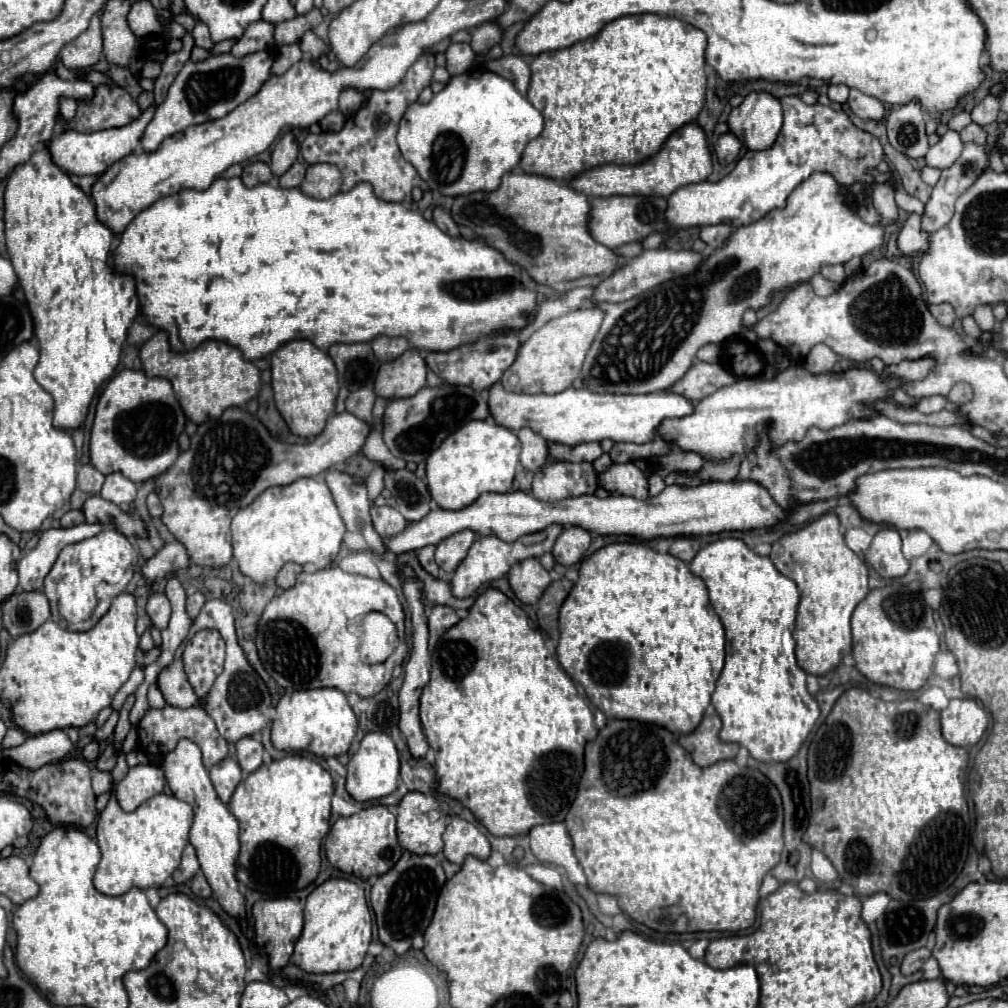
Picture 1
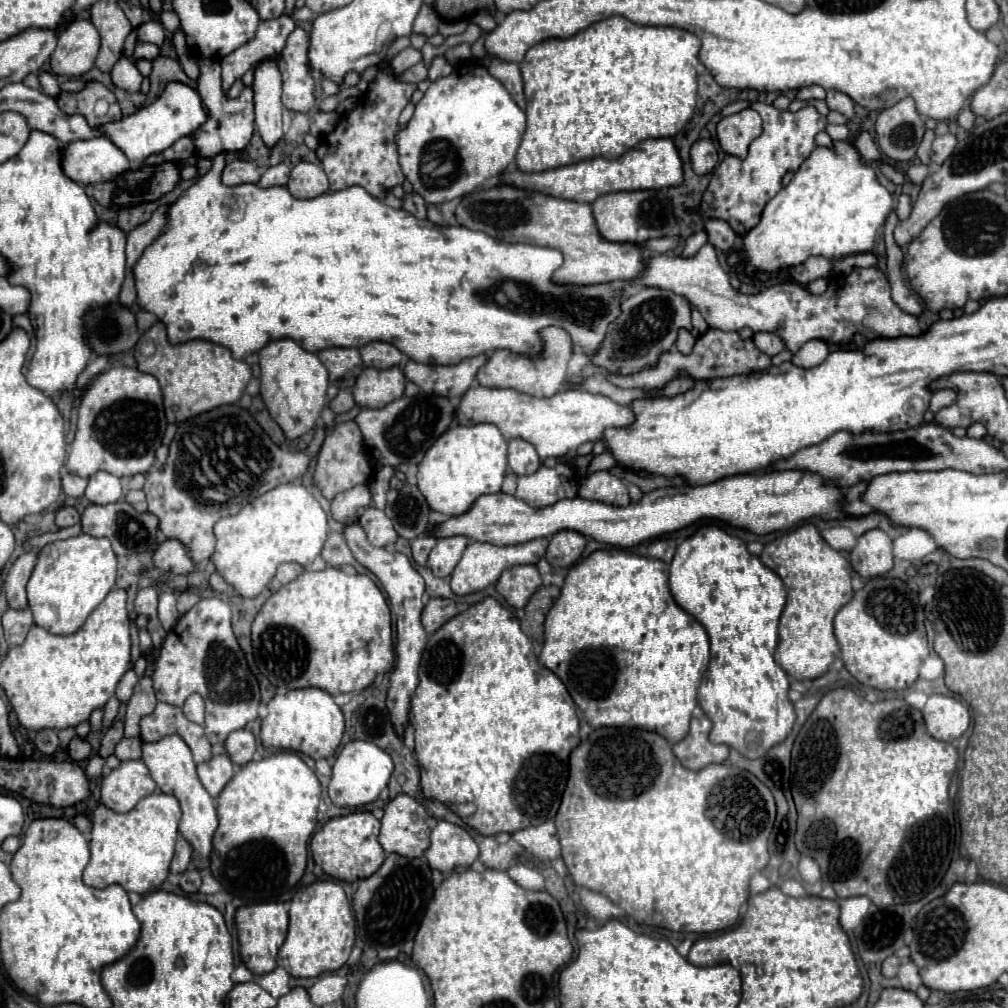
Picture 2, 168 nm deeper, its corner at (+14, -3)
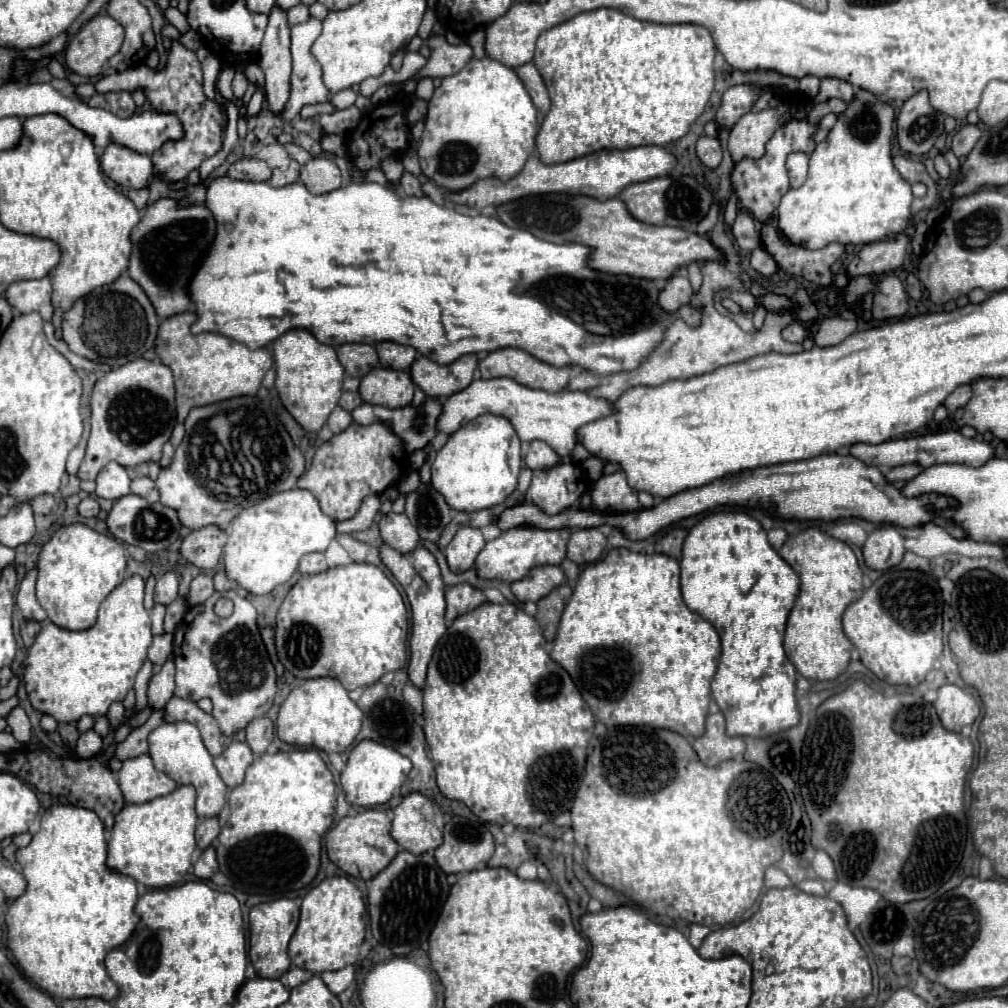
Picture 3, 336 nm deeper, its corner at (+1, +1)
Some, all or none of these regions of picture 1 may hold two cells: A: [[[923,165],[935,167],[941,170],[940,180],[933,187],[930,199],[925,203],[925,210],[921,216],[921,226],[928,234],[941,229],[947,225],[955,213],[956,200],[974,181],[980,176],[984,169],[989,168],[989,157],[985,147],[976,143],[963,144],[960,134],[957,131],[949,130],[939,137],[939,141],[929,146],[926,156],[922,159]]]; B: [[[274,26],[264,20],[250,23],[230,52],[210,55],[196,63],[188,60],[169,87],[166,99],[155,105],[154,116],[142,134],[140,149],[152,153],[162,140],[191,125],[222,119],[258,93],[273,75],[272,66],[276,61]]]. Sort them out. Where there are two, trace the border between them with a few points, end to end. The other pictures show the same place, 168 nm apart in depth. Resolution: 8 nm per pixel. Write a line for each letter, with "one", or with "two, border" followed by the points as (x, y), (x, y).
A: two, border (963, 144), (961, 153), (952, 164), (941, 170)
B: two, border (273, 49), (261, 49), (240, 57), (228, 52)

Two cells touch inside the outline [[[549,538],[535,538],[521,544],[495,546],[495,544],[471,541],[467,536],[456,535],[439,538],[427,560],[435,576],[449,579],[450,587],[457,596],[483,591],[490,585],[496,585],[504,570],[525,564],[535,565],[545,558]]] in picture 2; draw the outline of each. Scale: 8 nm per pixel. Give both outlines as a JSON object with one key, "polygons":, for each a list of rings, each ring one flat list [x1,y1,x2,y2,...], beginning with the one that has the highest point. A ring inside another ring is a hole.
{"polygons":[[[462,535,439,538,427,560,430,571,437,577,449,579,469,541,467,536]],[[544,537,521,544,504,546,470,540,449,577,450,587,457,596,483,591,490,585,496,585,504,570,525,564,535,565,541,558,545,558,548,546,549,538]]]}

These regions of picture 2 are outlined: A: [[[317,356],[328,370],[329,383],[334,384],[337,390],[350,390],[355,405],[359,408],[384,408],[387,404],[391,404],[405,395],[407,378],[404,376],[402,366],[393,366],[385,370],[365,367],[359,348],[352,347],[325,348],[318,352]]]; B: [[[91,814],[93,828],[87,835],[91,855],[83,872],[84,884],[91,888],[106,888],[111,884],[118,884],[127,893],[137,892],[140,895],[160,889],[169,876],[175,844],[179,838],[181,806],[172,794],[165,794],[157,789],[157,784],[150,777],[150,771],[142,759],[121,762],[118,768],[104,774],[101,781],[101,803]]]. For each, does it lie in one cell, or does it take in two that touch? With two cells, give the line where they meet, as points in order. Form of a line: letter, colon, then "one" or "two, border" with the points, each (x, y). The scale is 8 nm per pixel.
A: two, border (364, 366), (355, 378), (355, 382), (350, 390)
B: two, border (157, 790), (142, 797), (125, 812), (114, 811), (100, 803)

